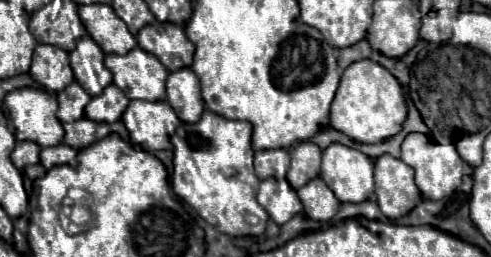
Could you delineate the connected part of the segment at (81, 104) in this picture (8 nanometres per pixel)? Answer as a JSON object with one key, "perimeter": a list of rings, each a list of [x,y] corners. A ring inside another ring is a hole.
{"perimeter":[[[74,81],[70,83],[64,91],[58,93],[58,119],[62,123],[70,123],[70,121],[78,121],[84,117],[84,107],[88,105],[90,95]]]}

